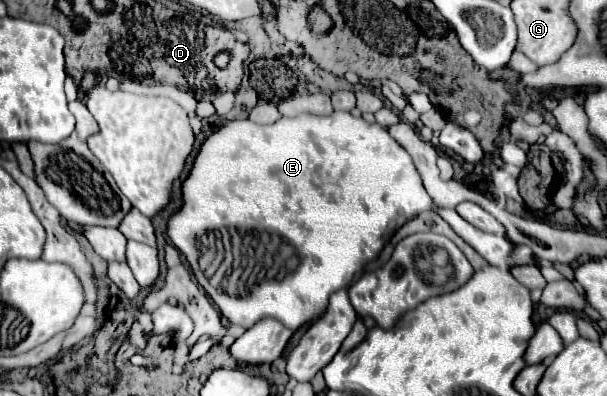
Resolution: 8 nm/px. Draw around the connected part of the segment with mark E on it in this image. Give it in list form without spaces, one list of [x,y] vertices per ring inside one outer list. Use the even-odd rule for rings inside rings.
[[[334,112],[330,116],[314,116],[314,114],[298,114],[294,118],[280,118],[278,122],[274,124],[268,124],[268,126],[260,126],[260,124],[254,124],[252,120],[232,120],[228,124],[224,124],[218,132],[214,132],[200,148],[198,156],[196,156],[196,162],[190,170],[190,176],[186,178],[184,186],[182,186],[182,192],[184,192],[184,206],[182,210],[178,210],[170,222],[168,222],[168,238],[172,240],[172,244],[186,256],[198,284],[208,292],[208,296],[214,300],[214,304],[220,308],[222,316],[228,318],[230,322],[242,326],[242,328],[250,328],[254,322],[266,318],[266,316],[272,316],[276,320],[280,320],[284,326],[296,330],[298,326],[302,326],[304,322],[310,322],[310,320],[316,320],[318,316],[322,316],[322,312],[326,312],[326,304],[328,304],[328,298],[330,294],[334,294],[336,290],[342,290],[346,286],[352,284],[356,272],[362,272],[370,262],[374,262],[380,252],[384,250],[384,246],[390,242],[390,238],[394,236],[394,232],[406,224],[408,220],[412,220],[414,216],[418,216],[420,212],[424,210],[430,210],[432,208],[432,202],[430,202],[430,196],[426,194],[424,186],[422,186],[422,180],[418,176],[418,170],[414,168],[414,162],[410,158],[410,154],[406,154],[406,150],[388,134],[388,130],[384,130],[380,124],[368,124],[366,120],[362,118],[354,118],[350,112]],[[214,226],[226,226],[226,228],[246,228],[246,230],[266,230],[270,236],[272,236],[272,242],[270,242],[270,250],[268,250],[268,256],[260,256],[260,260],[270,260],[270,264],[266,266],[266,272],[260,274],[262,278],[256,276],[256,284],[250,288],[250,290],[242,290],[240,294],[230,294],[226,290],[220,290],[220,288],[214,288],[208,278],[204,276],[204,272],[200,270],[200,264],[198,264],[198,248],[196,248],[196,242],[202,234],[208,234],[214,230]]]

